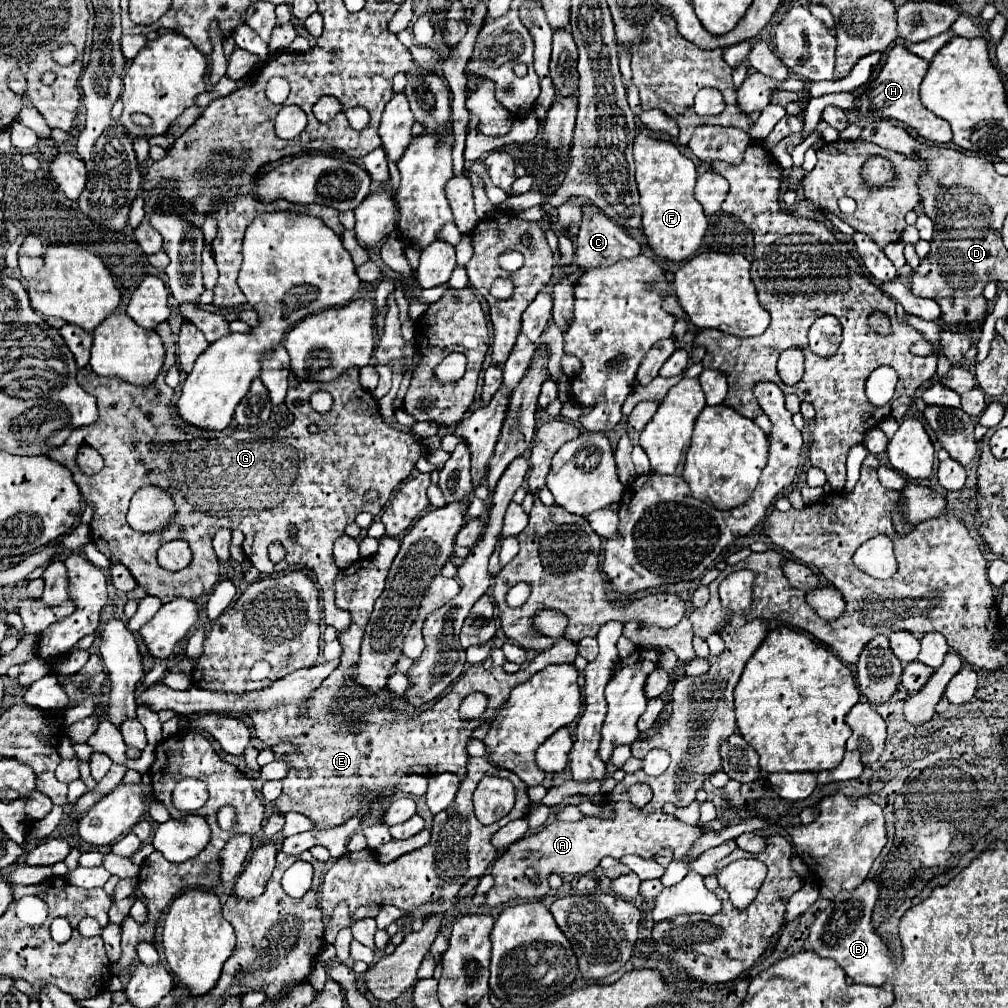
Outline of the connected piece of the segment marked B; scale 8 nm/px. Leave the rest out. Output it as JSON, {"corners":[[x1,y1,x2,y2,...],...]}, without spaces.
{"corners":[[864,881,852,893,842,891,834,901,826,903,822,913,816,917,812,925,812,933,808,937,808,949,820,957,836,961,854,983,862,985,884,985,890,981,894,973,894,963,890,959,888,947,880,941,872,927,872,909,878,899,878,887,874,881]]}

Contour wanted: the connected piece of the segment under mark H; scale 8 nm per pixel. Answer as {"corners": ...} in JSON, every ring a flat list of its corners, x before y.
{"corners":[[904,45,892,47,884,67,878,73,878,77,874,81,870,81,868,89,864,89,864,93,858,97,856,111,860,115,874,115,874,117,880,117,880,119,902,121,904,125,916,129,924,139,928,139,932,143,938,143,938,145,950,143,952,141,950,125,944,119,938,119,934,113,930,113,920,103,920,97,918,97,918,87,922,83,922,77,926,75,928,65,930,65,928,61,924,61,918,55,914,55]]}

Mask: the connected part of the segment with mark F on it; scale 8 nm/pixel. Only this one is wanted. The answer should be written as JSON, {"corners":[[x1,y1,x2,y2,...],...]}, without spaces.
{"corners":[[646,131,636,133,634,141,634,161,636,161,636,183,640,191,640,209,642,209,642,231,648,237,648,245,654,249,656,255,670,259,670,261,684,261,696,253,704,239,704,231,708,227,708,219,702,211,702,205,696,201,694,185,696,185,696,165,678,151,672,141,650,137]]}

